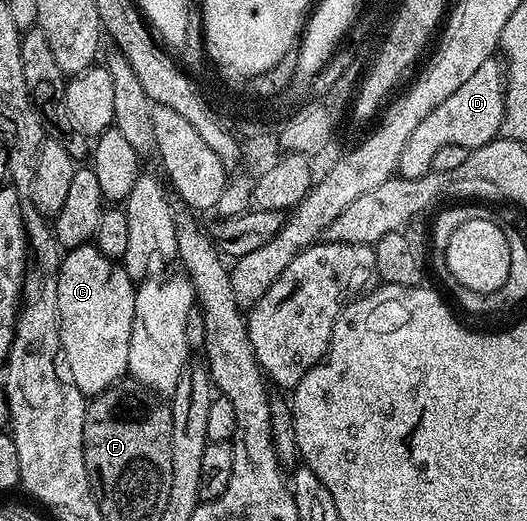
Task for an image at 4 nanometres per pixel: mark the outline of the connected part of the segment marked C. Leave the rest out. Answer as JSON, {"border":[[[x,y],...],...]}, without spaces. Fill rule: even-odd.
{"border":[[[95,244],[75,246],[64,251],[61,267],[57,270],[57,312],[61,319],[61,348],[63,351],[63,362],[69,365],[67,369],[68,377],[73,385],[78,386],[82,394],[86,396],[96,396],[115,382],[120,382],[126,377],[129,365],[127,364],[127,352],[131,344],[131,328],[133,327],[133,317],[135,316],[135,279],[126,272],[124,265],[120,261],[108,258]]]}

